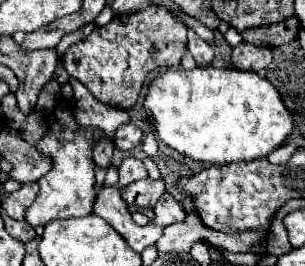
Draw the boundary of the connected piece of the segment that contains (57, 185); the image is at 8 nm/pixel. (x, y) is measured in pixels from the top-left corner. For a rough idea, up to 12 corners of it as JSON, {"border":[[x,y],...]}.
{"border":[[61,105],[37,143],[53,159],[25,211],[31,227],[93,211],[93,141]]}

